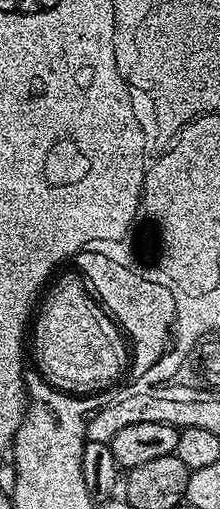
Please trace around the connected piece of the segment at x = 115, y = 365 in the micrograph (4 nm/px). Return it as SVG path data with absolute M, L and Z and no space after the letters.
M75 271L62 273L38 302L29 353L35 356L34 368L54 389L77 397L102 393L110 390L122 373L124 376L129 365L129 341L115 318L93 296L84 278Z

